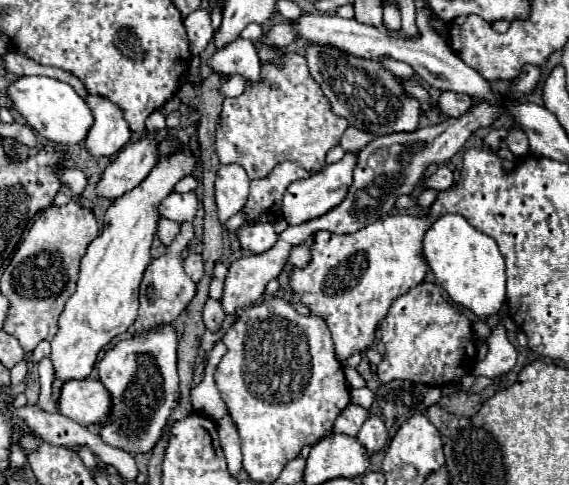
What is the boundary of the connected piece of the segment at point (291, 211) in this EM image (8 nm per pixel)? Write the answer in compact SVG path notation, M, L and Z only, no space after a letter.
M345 154L343 160L331 164L331 166L325 166L321 172L315 172L311 174L309 178L305 180L299 180L299 182L293 182L285 196L283 196L283 218L287 224L303 224L307 220L313 220L313 218L319 218L323 216L325 212L329 212L331 208L335 208L339 202L343 202L343 198L347 196L347 190L353 182L353 168L355 168L355 154Z

